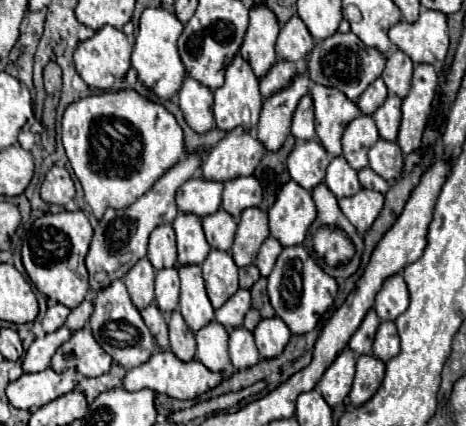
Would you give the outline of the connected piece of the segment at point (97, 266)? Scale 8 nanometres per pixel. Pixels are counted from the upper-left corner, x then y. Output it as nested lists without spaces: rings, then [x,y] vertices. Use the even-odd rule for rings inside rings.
[[[186,154],[182,156],[182,160],[170,168],[170,172],[166,172],[166,176],[162,176],[162,180],[158,180],[158,184],[154,184],[154,188],[150,192],[146,192],[146,196],[138,198],[130,208],[124,210],[106,210],[104,218],[96,224],[94,228],[94,238],[90,244],[90,252],[86,256],[86,266],[90,272],[90,288],[92,290],[102,290],[108,288],[114,280],[120,280],[126,276],[126,272],[146,256],[146,248],[148,248],[148,236],[156,226],[162,224],[170,224],[178,210],[174,208],[174,196],[176,190],[190,180],[192,176],[198,174],[198,168],[202,164],[202,156],[200,154]]]

